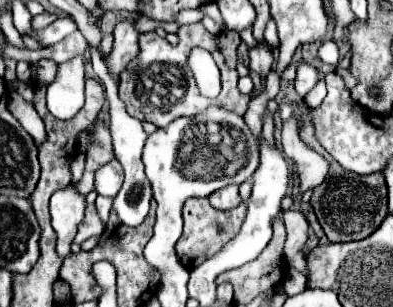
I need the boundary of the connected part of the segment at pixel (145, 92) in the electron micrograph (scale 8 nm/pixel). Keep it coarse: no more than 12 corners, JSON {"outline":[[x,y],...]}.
{"outline":[[201,22],[171,46],[141,34],[121,72],[119,98],[141,122],[165,128],[197,116],[205,96],[191,48],[219,52]]}

